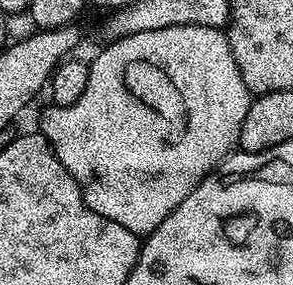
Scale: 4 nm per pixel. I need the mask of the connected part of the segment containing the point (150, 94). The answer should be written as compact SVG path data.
M182 25L181 27L161 27L161 31L141 31L137 35L123 37L119 41L110 42L90 62L89 83L85 86L85 95L77 99L69 107L47 107L40 119L38 128L50 145L55 149L57 159L77 179L83 192L85 203L97 215L105 215L105 219L113 219L113 223L121 223L121 227L129 227L129 231L146 235L166 219L187 196L203 182L204 177L215 171L226 157L236 152L241 135L241 123L245 119L245 111L249 111L253 95L245 87L245 79L241 79L241 71L233 59L231 44L223 29L201 27L200 25Z

